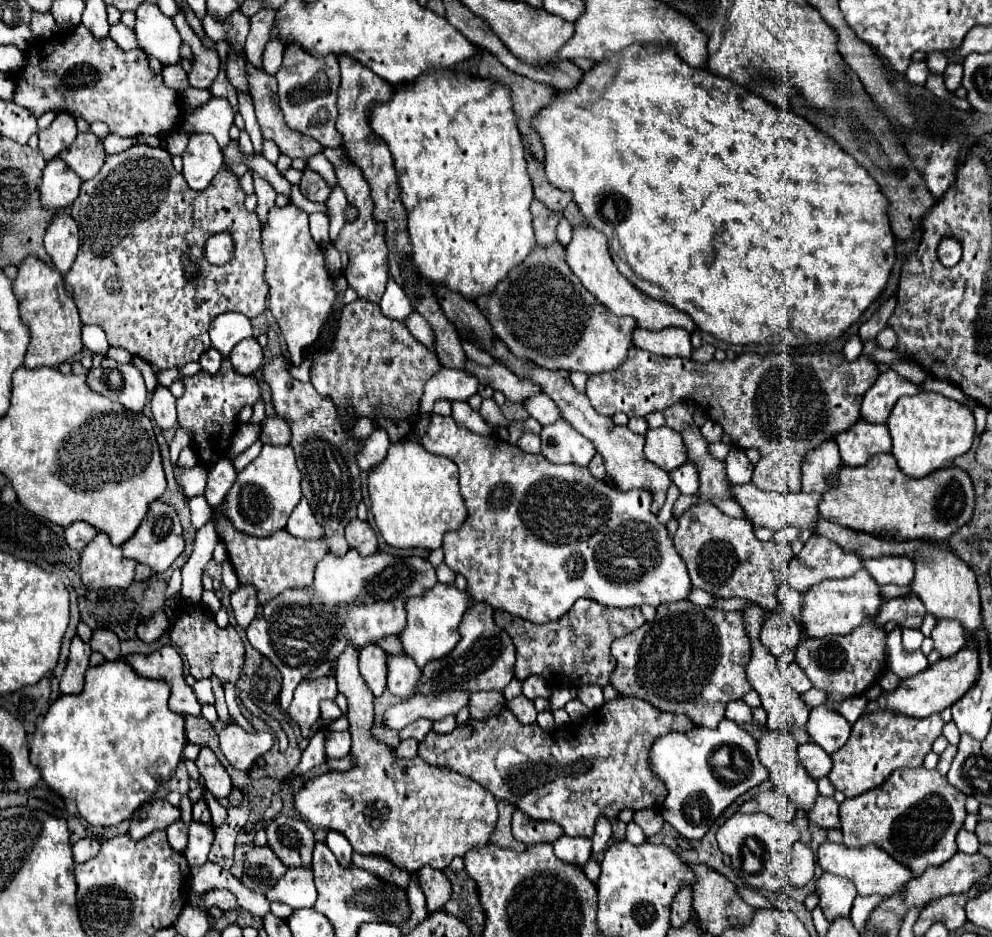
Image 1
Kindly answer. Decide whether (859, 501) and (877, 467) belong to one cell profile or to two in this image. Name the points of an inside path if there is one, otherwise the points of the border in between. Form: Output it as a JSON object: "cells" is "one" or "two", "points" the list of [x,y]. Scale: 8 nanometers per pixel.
{"cells":"one","points":[[882,490]]}

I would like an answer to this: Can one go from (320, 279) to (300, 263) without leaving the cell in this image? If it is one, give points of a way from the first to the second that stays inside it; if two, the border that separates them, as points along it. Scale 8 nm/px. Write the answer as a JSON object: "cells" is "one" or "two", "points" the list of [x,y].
{"cells":"one","points":[[312,263]]}

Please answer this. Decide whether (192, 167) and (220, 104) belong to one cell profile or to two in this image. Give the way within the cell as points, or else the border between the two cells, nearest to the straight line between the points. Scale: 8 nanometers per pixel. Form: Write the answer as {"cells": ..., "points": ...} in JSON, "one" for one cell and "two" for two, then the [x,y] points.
{"cells":"two","points":[[190,134],[204,133],[213,135],[213,137],[217,140],[219,147],[223,151]]}

